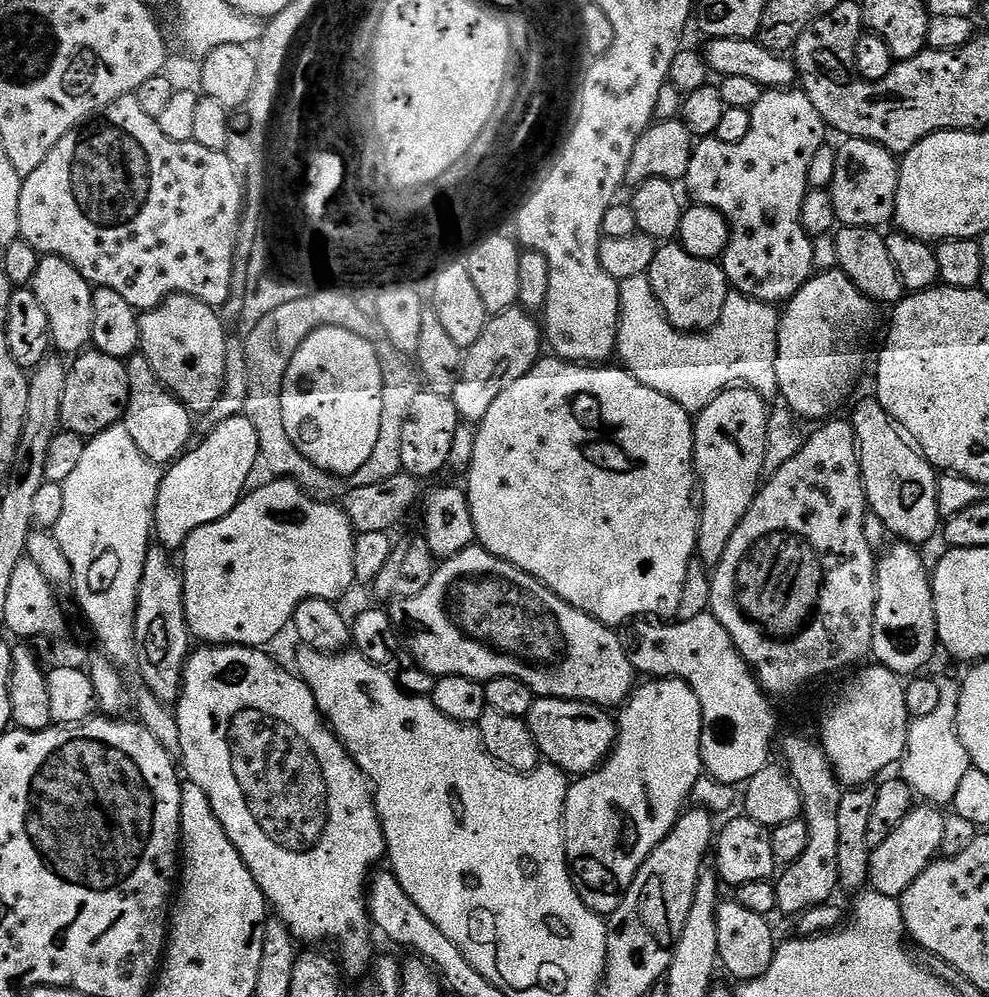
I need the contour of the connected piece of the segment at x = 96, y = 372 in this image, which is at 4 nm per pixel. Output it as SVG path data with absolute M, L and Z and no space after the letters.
M85 350L73 360L76 361L67 365L60 427L63 431L91 438L109 428L111 424L123 421L124 411L130 398L128 365L118 358L110 358L110 354L102 354L95 350Z

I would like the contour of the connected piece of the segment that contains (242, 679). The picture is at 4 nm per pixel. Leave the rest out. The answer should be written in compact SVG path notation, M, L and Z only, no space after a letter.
M200 646L200 649L189 655L184 666L184 687L180 689L180 698L174 705L176 721L178 722L178 738L180 739L179 759L183 771L188 771L187 779L206 790L206 798L210 798L210 806L214 806L214 814L218 822L222 822L222 830L226 830L226 838L234 842L234 850L246 862L254 882L262 890L271 911L275 913L290 930L290 934L298 942L304 940L308 946L320 946L323 940L336 944L340 951L339 963L343 971L352 976L363 977L373 963L372 936L373 929L368 919L368 902L366 889L370 873L379 860L386 856L384 846L384 831L380 825L380 815L376 809L373 789L370 787L364 771L352 761L352 755L344 749L344 744L336 737L336 733L328 726L328 721L320 713L314 694L308 689L308 683L301 680L295 671L287 672L284 668L276 668L276 664L267 656L267 651L259 648L243 646Z

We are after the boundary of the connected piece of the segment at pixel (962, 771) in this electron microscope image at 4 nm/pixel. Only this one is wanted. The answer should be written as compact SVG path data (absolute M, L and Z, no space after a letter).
M939 681L938 707L926 718L912 720L908 726L908 745L904 751L904 759L898 765L899 775L911 786L913 793L920 796L921 801L932 806L951 805L954 794L958 794L958 785L972 767L972 759L966 754L966 746L962 746L962 738L958 734L958 702L960 701L961 681Z

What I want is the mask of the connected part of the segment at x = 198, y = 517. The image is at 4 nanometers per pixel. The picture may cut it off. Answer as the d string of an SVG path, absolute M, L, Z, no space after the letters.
M246 415L226 418L226 422L222 422L212 429L203 439L204 441L200 445L197 443L191 450L185 451L184 455L160 477L154 536L159 547L167 548L173 554L179 553L183 549L186 538L190 538L190 534L194 534L194 530L198 530L210 522L218 522L218 518L230 514L230 510L234 510L234 506L238 506L238 502L243 500L246 495L246 489L249 487L248 479L251 478L252 471L255 470L256 464L258 468L261 463L258 433L254 431L254 426Z

